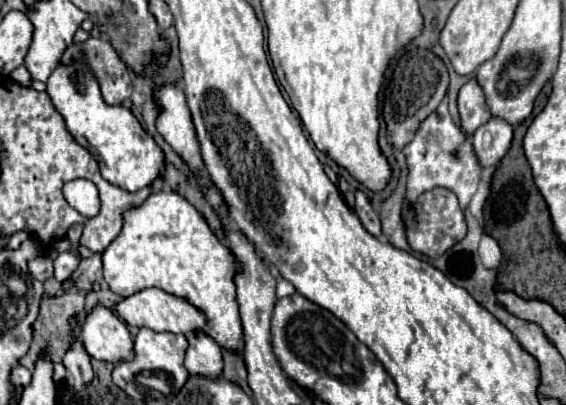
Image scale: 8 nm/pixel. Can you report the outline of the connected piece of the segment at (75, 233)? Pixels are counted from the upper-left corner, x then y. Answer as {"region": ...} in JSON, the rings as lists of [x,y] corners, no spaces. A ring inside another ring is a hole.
{"region":[[[75,224],[75,226],[71,226],[71,230],[67,232],[67,238],[69,238],[69,242],[71,242],[71,252],[73,254],[77,254],[79,256],[79,238],[81,238],[81,232],[83,232],[83,226],[81,224]]]}

